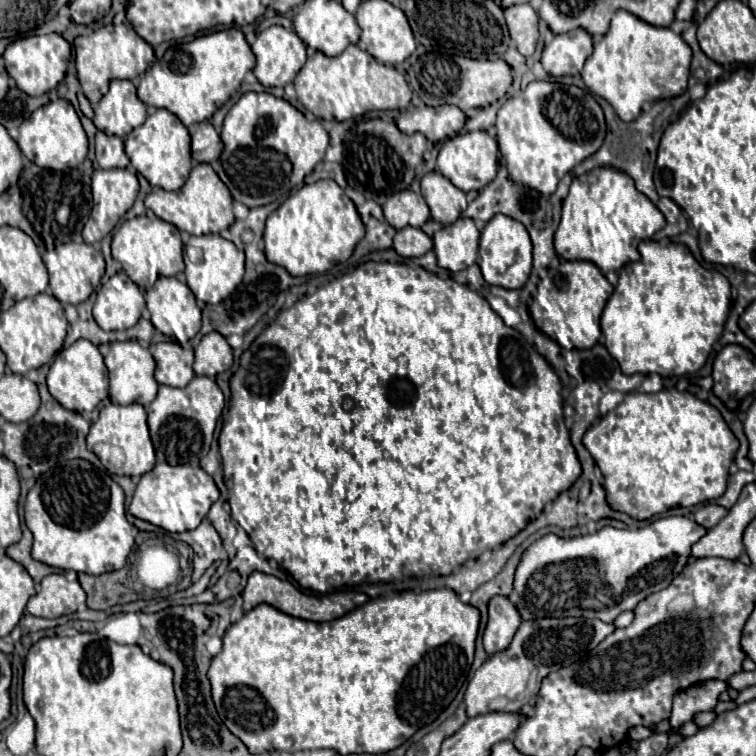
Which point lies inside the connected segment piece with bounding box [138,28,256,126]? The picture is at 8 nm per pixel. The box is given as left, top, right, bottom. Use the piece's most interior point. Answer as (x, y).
(211, 68)

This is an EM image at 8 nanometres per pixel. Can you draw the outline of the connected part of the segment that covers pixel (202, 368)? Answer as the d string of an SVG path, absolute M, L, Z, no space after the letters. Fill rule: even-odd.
M218 332L206 334L198 348L196 348L196 358L194 358L194 372L198 376L208 376L214 378L220 372L226 372L232 366L232 348L228 346L226 338Z

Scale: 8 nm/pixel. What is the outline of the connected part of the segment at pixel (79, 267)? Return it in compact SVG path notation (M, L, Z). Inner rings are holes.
M83 241L67 242L57 245L56 248L48 248L42 255L42 259L48 270L50 290L62 304L76 306L84 302L100 284L100 278L104 274L102 254L94 246L84 244Z

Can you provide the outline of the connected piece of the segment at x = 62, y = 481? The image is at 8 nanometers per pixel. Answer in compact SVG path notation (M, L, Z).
M70 460L68 464L56 466L42 474L26 498L26 526L34 534L32 558L60 570L74 570L86 574L104 574L110 570L120 570L128 562L128 554L134 546L132 524L126 520L124 512L124 492L110 478L108 472L98 470L88 460Z

